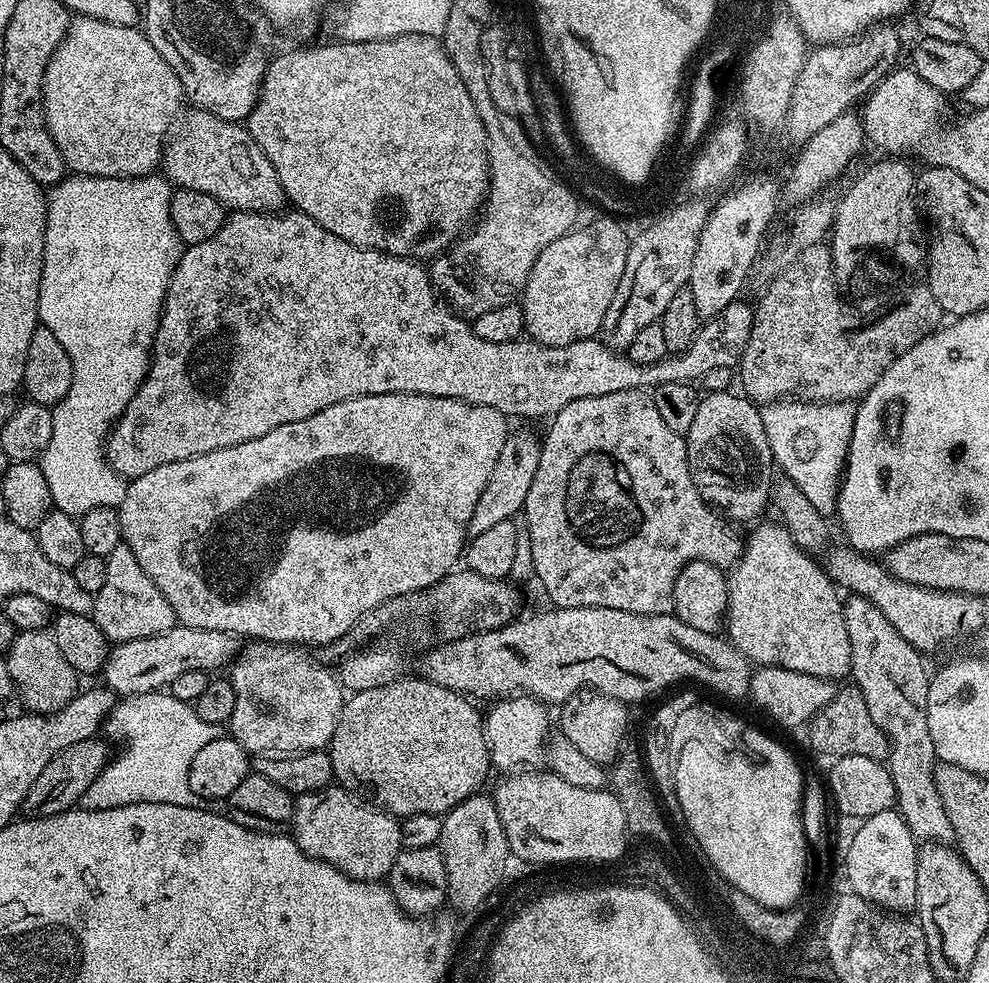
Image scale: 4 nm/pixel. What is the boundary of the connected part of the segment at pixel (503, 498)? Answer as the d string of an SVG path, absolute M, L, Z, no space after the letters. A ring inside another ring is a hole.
M509 431L506 442L502 446L502 454L498 454L498 466L494 466L494 474L490 474L490 482L486 482L486 490L482 490L482 498L478 498L478 506L474 506L474 514L470 517L469 537L483 534L498 522L506 522L519 517L524 511L526 494L534 483L534 474L538 470L541 437L531 436L528 432Z

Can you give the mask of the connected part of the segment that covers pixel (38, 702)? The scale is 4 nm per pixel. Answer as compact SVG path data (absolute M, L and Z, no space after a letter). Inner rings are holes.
M26 630L17 631L14 642L6 653L8 673L12 678L15 691L20 692L20 700L29 713L57 712L76 697L78 691L78 673L70 662L66 662L62 650L58 650L58 642L54 642L51 631Z

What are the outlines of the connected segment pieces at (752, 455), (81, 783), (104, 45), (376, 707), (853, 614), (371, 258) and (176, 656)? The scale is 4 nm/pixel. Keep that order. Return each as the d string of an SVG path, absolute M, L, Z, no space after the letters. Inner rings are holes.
M733 391L710 392L700 399L693 425L685 435L687 460L694 478L695 488L707 504L711 505L725 519L732 522L759 519L771 501L771 488L774 483L774 461L766 438L765 424L762 422L761 409L745 395Z
M93 738L74 742L74 746L66 746L66 750L58 750L58 754L46 762L42 774L34 778L34 786L26 790L26 798L20 803L20 812L28 818L39 818L69 812L77 807L83 801L86 790L90 790L90 782L98 778L109 762L110 751L107 746L103 739Z
M76 16L46 66L46 126L65 165L77 176L122 178L153 175L161 167L164 145L181 115L180 107L183 104L186 104L186 97L178 74L174 74L166 58L150 46L148 37L139 27L114 26L110 22L98 22L98 18Z
M397 678L389 680L386 684L379 684L376 688L353 692L345 699L344 708L340 711L338 726L332 735L330 745L330 755L332 758L332 775L335 783L353 796L360 797L361 800L377 807L382 812L387 812L389 816L403 818L414 814L434 814L435 816L447 814L451 808L457 808L466 798L477 795L484 784L484 779L490 773L490 757L488 755L488 737L484 735L485 717L482 712L475 708L473 701L469 697L446 690L434 682L423 678L416 680L403 680Z
M849 595L843 601L846 618L846 634L850 634L850 673L855 687L859 688L862 698L866 698L866 710L870 710L870 718L888 735L890 751L887 758L888 770L894 778L896 791L896 808L912 831L912 835L920 842L948 842L953 839L950 818L946 818L946 806L942 806L942 798L938 794L938 786L934 782L934 770L938 763L934 742L930 738L930 722L928 721L928 681L930 672L924 669L925 657L866 598Z
M232 212L225 219L218 234L214 234L214 238L189 244L181 254L164 295L160 325L152 343L152 363L148 366L146 378L140 383L140 389L134 394L134 398L130 398L130 406L126 406L126 410L108 433L106 455L108 465L119 476L133 481L142 474L150 474L150 470L158 470L158 466L166 466L166 462L182 462L186 458L262 438L262 434L270 434L270 430L278 430L278 426L286 426L286 422L298 422L302 418L310 418L326 410L326 406L334 406L334 402L395 392L465 400L467 404L490 406L509 418L551 418L558 410L562 410L562 406L578 402L578 398L598 398L600 394L618 394L618 390L656 388L666 379L665 373L660 373L660 370L660 364L634 362L623 351L610 348L596 338L570 342L570 346L546 346L531 338L521 338L514 342L486 342L478 338L478 334L474 334L471 323L465 317L457 314L441 299L436 285L432 283L429 269L423 263L407 256L392 256L388 252L379 252L373 248L354 246L346 242L346 238L330 234L326 226L322 226L304 212Z
M177 626L166 630L164 636L138 638L116 644L108 653L102 669L103 683L117 697L137 696L167 689L174 678L187 672L215 673L215 668L227 669L241 655L242 640L232 632L202 630Z

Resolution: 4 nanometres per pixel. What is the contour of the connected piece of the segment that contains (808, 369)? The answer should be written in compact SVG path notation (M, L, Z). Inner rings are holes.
M827 243L810 246L789 263L793 264L769 286L760 305L755 305L754 326L750 330L750 342L738 365L738 380L744 383L743 391L757 405L767 406L785 398L799 398L804 402L859 401L872 389L874 382L886 374L888 367L899 356L906 354L906 350L910 350L910 346L922 342L922 338L941 327L940 319L945 319L946 314L938 306L934 294L926 286L909 287L899 303L887 309L879 318L868 322L865 328L848 336L844 329L845 305L838 295L836 278L832 274L832 257L831 247Z

